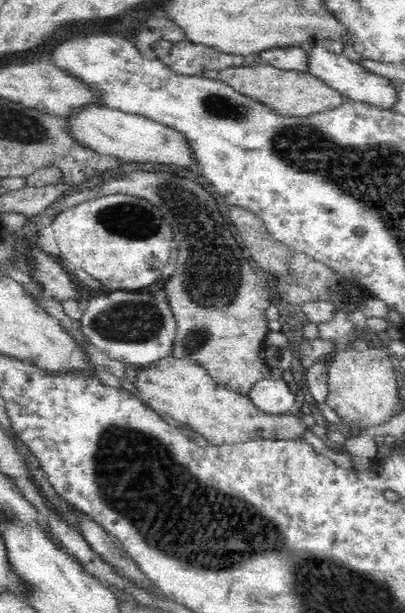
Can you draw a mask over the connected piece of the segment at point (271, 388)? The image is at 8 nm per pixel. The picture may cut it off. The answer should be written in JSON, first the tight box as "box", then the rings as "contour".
{"box":[248,379,297,414],"contour":[[[262,379],[248,392],[251,402],[261,411],[268,414],[286,414],[295,410],[297,395],[288,385],[288,379]]]}

